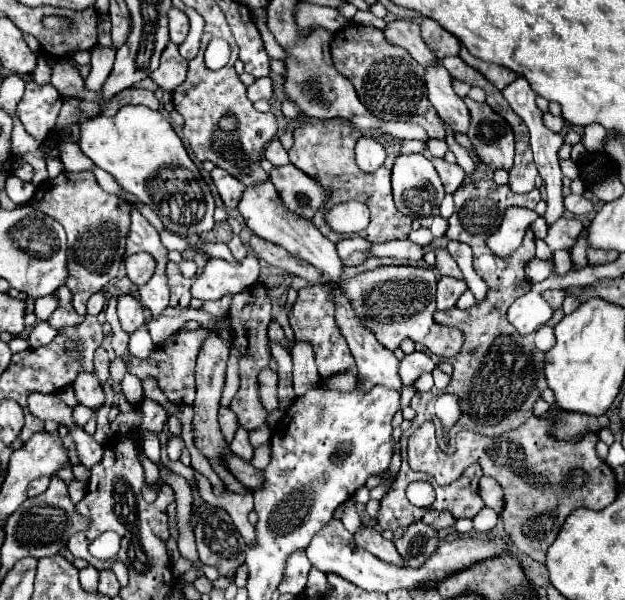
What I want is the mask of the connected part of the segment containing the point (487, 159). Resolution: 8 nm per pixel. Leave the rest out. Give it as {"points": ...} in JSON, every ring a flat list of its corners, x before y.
{"points":[[464,97,470,111,472,123,468,129,468,139,474,153,490,169,510,169,514,161,514,133,512,127,486,103,476,103]]}

